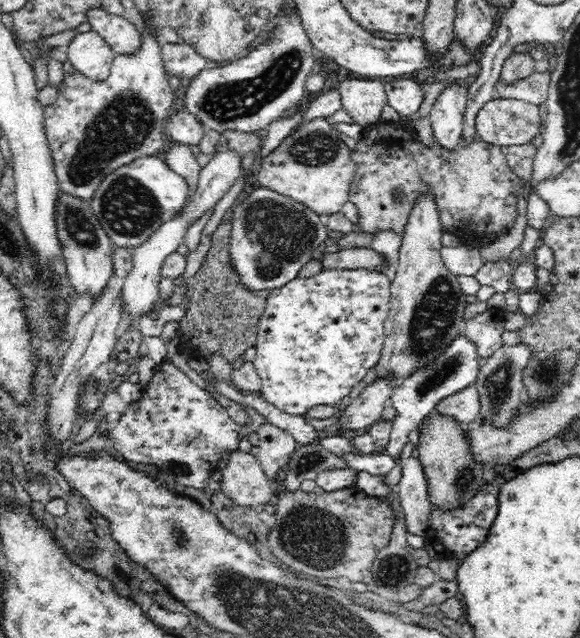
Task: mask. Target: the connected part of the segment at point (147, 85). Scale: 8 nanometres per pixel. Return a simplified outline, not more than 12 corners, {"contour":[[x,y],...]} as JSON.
{"contour":[[161,39],[45,106],[60,190],[90,201],[163,148],[176,100]]}

